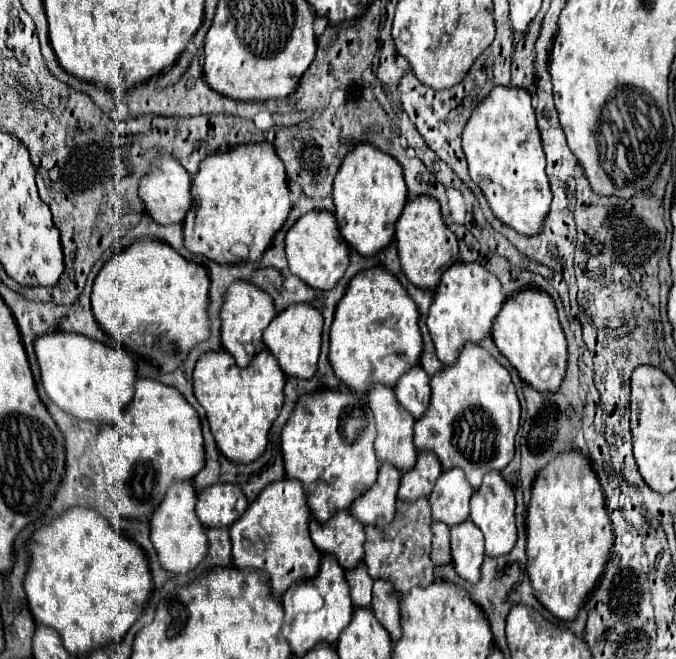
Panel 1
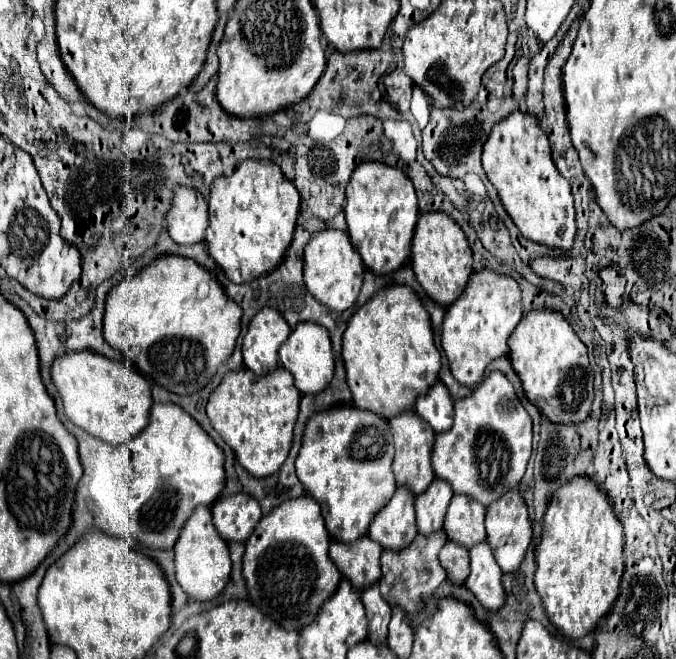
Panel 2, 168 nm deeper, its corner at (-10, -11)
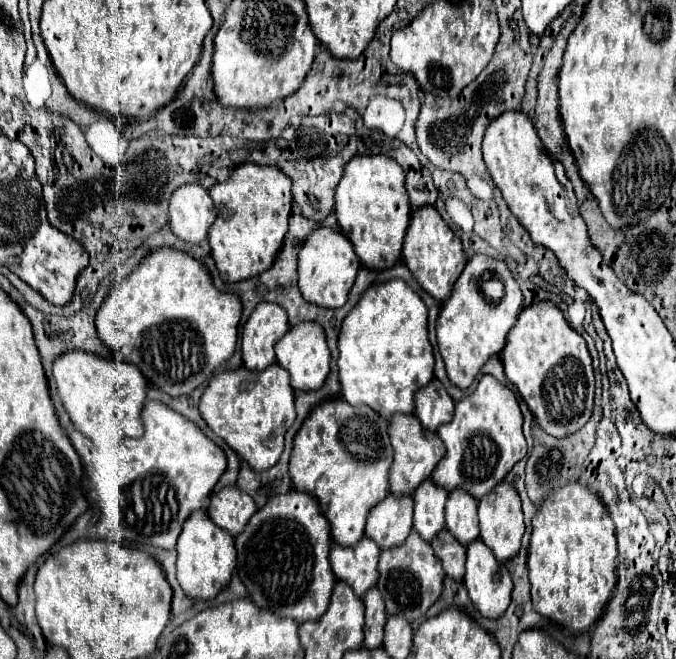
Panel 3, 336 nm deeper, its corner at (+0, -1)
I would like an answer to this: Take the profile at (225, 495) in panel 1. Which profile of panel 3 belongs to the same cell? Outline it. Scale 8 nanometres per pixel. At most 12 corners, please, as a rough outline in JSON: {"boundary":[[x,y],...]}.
{"boundary":[[238,487],[210,497],[206,511],[234,537],[256,513],[256,503]]}

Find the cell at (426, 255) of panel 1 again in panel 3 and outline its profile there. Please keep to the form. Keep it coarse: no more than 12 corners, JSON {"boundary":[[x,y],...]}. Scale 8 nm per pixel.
{"boundary":[[438,209],[412,213],[402,257],[420,287],[450,297],[466,265]]}

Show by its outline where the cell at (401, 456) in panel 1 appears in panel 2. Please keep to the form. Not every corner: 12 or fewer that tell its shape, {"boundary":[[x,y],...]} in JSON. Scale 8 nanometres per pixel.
{"boundary":[[414,411],[388,423],[398,485],[424,493],[436,477],[436,433]]}

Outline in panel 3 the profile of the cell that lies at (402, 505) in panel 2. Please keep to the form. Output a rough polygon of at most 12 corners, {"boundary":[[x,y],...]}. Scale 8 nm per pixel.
{"boundary":[[388,493],[366,519],[380,549],[404,543],[412,497]]}

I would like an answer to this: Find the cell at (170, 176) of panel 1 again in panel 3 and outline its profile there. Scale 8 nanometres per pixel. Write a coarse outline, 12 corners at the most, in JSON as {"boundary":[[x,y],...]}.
{"boundary":[[196,183],[170,197],[170,229],[202,243],[216,219],[214,203]]}

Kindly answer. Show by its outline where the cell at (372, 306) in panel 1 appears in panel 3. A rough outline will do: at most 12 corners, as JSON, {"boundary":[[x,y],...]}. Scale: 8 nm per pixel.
{"boundary":[[370,285],[338,337],[344,399],[414,411],[432,379],[428,309]]}

